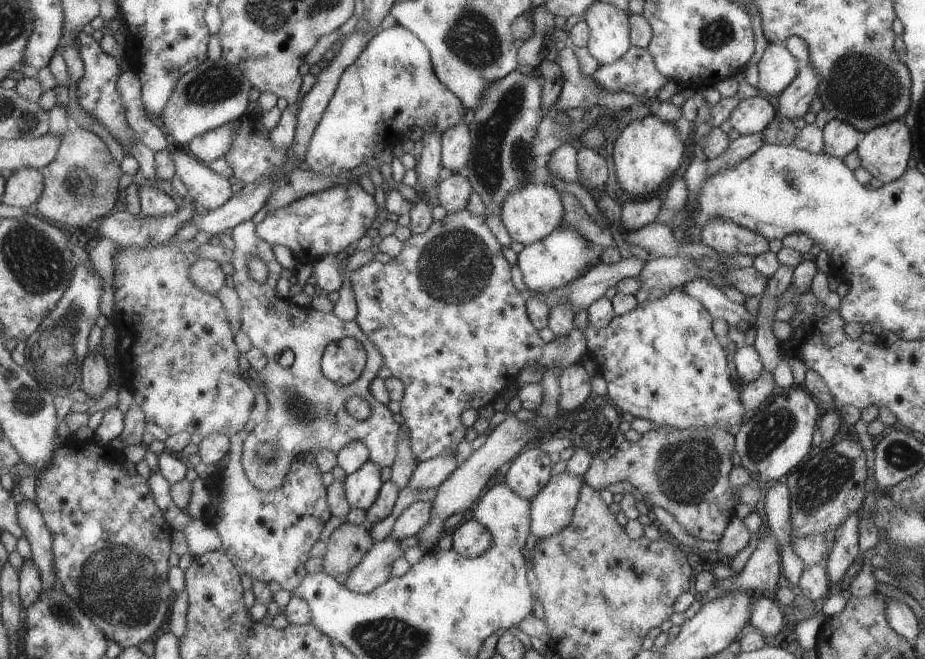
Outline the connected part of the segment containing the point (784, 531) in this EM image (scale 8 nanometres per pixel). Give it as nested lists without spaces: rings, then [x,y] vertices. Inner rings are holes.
[[[781,480],[775,481],[775,484],[771,485],[765,493],[765,520],[778,543],[787,541],[789,530],[791,530],[789,502],[790,494],[787,485]]]

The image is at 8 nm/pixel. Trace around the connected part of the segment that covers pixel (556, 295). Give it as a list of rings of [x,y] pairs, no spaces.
[[[630,257],[619,260],[615,264],[603,264],[598,262],[585,276],[573,279],[569,283],[553,288],[549,292],[530,292],[541,302],[545,302],[547,310],[551,310],[557,304],[569,304],[573,314],[580,309],[589,308],[597,298],[601,298],[604,292],[614,287],[623,278],[633,278],[641,272],[643,260]]]

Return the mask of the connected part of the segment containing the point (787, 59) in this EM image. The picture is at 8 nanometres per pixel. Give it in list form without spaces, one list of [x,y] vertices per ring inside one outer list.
[[[776,40],[767,43],[756,65],[758,68],[756,92],[766,99],[781,94],[798,70],[797,59],[793,58],[783,42]]]

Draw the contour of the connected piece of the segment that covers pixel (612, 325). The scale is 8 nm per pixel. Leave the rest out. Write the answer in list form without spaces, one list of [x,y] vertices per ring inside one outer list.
[[[680,288],[675,290],[667,290],[657,300],[643,300],[641,304],[637,305],[633,310],[622,314],[621,316],[615,315],[605,328],[597,330],[593,326],[587,324],[582,332],[585,338],[585,346],[587,346],[587,357],[595,361],[597,372],[606,382],[606,393],[609,398],[615,403],[619,413],[627,412],[635,418],[645,418],[657,427],[671,426],[677,429],[707,427],[707,428],[727,428],[727,426],[735,426],[741,422],[743,413],[746,411],[741,402],[739,402],[739,391],[735,390],[735,386],[731,384],[727,370],[727,360],[725,351],[722,347],[722,340],[716,336],[711,328],[713,319],[707,310],[701,306],[701,302],[689,298]]]

